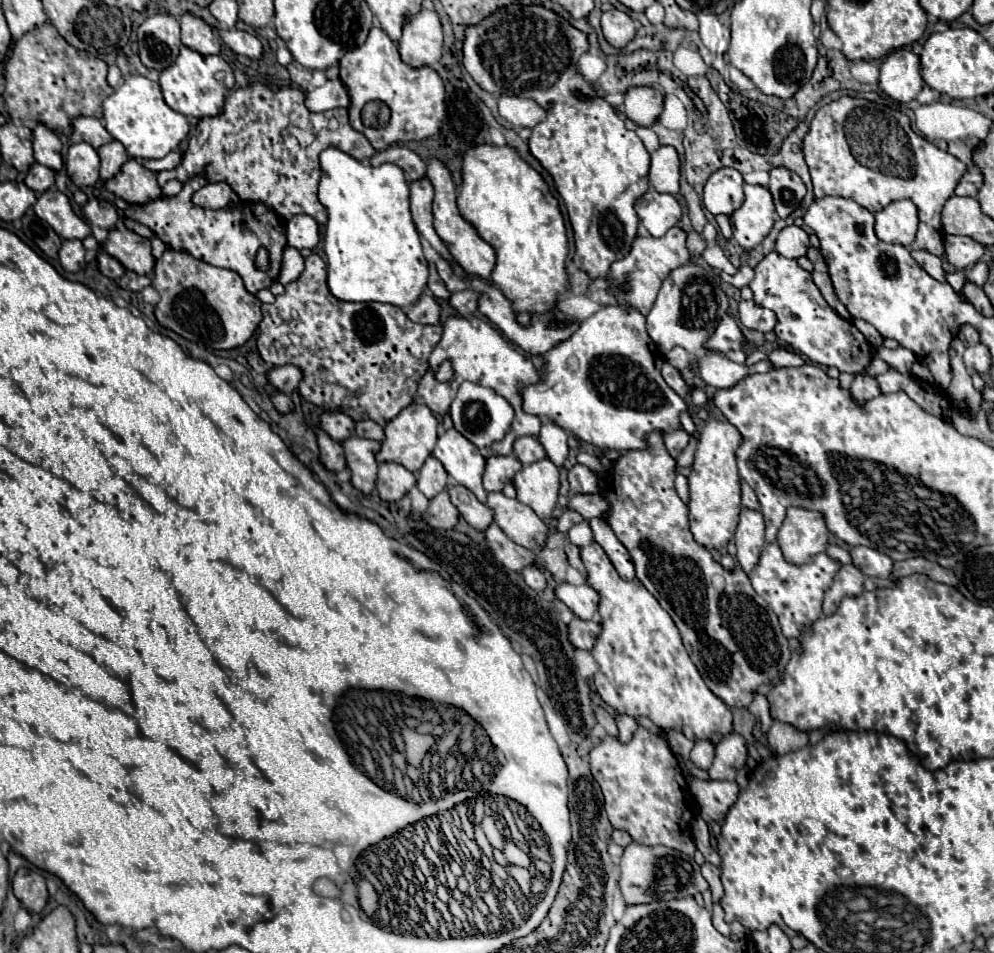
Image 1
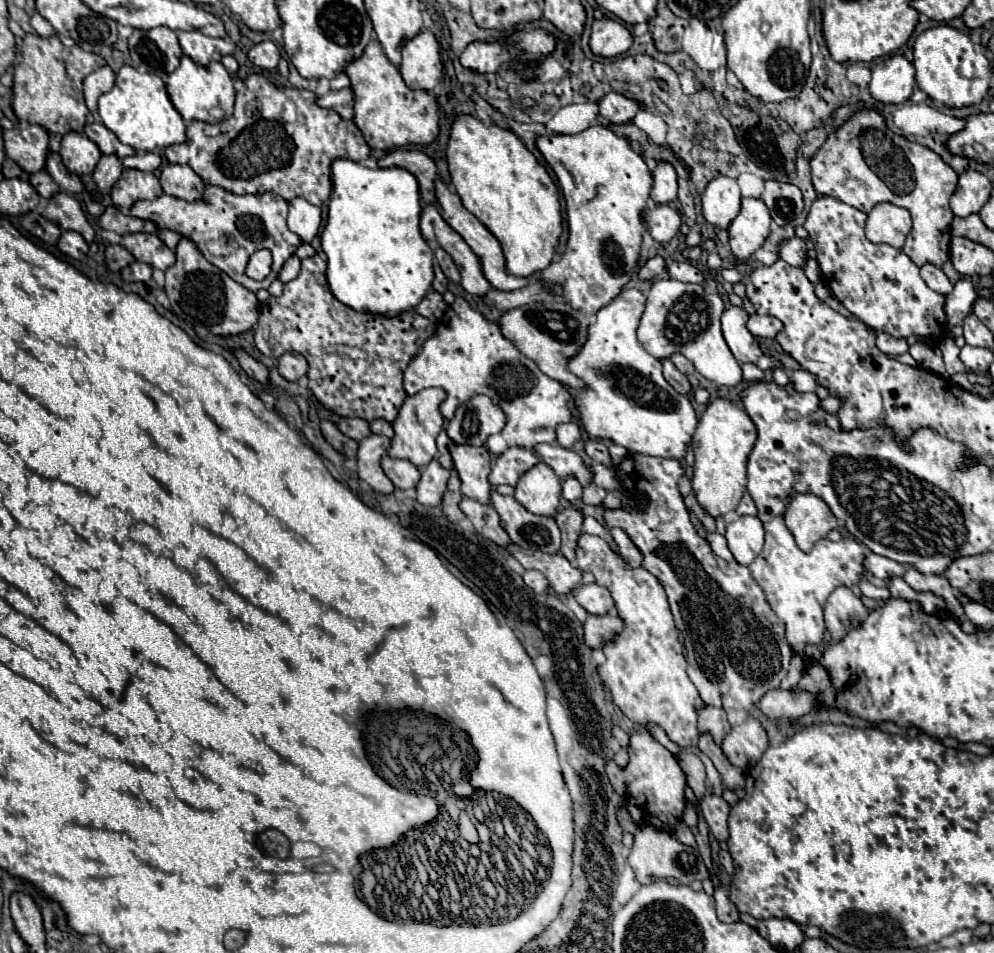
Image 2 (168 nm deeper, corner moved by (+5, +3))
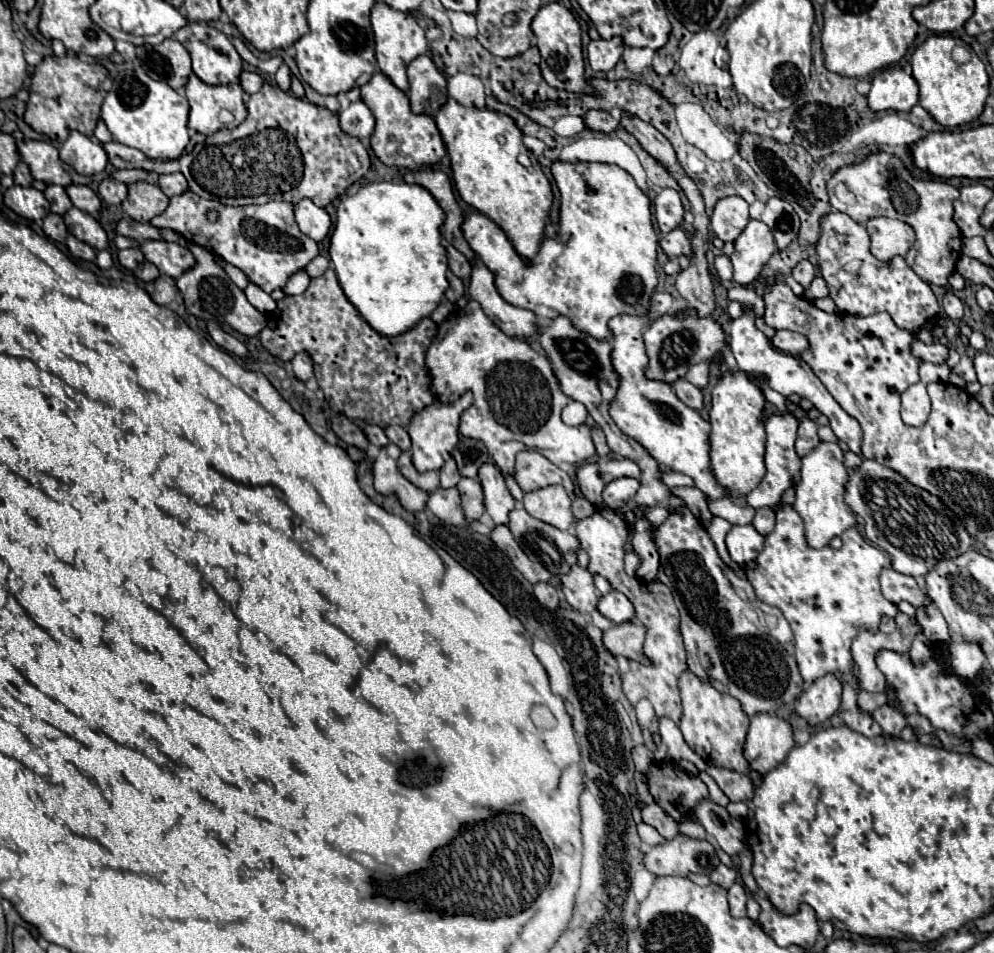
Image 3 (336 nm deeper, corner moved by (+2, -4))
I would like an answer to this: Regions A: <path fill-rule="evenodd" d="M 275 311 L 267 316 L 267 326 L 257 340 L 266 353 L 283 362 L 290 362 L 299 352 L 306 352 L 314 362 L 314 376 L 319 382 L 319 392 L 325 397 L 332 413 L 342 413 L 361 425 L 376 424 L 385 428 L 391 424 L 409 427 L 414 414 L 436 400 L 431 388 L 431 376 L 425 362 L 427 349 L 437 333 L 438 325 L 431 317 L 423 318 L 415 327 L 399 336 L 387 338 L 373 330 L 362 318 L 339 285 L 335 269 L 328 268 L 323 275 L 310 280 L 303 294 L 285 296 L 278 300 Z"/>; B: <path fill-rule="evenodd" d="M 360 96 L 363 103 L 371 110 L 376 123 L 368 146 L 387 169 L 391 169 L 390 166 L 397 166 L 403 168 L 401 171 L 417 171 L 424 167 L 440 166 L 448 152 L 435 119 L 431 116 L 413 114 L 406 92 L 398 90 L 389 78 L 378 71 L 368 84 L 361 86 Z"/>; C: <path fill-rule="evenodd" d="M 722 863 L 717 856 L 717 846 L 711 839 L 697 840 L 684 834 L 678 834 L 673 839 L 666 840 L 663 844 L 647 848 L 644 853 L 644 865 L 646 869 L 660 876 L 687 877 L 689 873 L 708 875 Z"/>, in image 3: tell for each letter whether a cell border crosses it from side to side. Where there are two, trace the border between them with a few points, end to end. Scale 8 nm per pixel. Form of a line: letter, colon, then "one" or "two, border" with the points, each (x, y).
A: one
B: one
C: one

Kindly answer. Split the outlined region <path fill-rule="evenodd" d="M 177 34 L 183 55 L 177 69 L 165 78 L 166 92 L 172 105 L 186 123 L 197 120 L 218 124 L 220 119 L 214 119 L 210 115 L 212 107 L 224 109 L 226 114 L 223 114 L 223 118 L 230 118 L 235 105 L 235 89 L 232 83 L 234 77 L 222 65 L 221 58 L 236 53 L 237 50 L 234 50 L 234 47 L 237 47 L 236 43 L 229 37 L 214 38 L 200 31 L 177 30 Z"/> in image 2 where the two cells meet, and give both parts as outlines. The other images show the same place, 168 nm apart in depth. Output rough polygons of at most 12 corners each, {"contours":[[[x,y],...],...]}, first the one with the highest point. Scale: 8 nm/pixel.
{"contours":[[[177,30],[179,46],[198,65],[236,53],[233,40]],[[183,54],[165,78],[168,98],[186,123],[230,118],[233,75],[221,61],[202,66]]]}

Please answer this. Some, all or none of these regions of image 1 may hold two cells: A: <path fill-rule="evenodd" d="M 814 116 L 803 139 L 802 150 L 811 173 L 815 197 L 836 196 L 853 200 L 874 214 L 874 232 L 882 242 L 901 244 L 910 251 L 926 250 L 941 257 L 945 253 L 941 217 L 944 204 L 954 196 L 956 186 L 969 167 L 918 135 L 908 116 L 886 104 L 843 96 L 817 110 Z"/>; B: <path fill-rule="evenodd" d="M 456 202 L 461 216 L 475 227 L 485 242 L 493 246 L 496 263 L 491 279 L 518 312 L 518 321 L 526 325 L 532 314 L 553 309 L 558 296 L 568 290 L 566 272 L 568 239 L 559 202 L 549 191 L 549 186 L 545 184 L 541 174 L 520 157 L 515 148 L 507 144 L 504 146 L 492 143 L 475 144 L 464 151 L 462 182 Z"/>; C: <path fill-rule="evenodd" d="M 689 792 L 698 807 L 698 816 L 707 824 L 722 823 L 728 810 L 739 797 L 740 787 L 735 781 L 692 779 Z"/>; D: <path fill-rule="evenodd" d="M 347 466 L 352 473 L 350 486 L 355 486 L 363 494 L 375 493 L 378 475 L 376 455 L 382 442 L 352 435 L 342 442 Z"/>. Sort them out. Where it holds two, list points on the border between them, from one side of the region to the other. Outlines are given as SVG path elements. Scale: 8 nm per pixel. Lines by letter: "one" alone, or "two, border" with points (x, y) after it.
A: two, border (874, 214), (892, 200), (908, 199), (917, 213), (917, 231), (910, 247)
B: one
C: one
D: one

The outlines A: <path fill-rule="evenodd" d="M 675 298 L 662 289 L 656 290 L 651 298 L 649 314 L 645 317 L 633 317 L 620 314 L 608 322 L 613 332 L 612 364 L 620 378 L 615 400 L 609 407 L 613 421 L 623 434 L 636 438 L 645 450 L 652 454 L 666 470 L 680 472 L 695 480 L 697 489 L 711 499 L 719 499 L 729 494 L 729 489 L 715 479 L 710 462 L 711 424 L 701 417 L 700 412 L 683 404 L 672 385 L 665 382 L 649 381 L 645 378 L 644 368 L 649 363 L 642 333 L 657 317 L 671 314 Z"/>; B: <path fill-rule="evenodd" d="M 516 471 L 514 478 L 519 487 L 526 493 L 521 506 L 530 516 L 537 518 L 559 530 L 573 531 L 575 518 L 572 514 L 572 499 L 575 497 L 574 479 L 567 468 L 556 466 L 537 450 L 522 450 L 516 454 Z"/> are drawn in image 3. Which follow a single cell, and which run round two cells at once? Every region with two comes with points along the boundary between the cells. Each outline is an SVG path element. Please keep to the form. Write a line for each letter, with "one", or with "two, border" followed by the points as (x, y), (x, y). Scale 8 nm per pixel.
A: one
B: two, border (526, 493), (545, 485), (557, 484), (572, 498)

